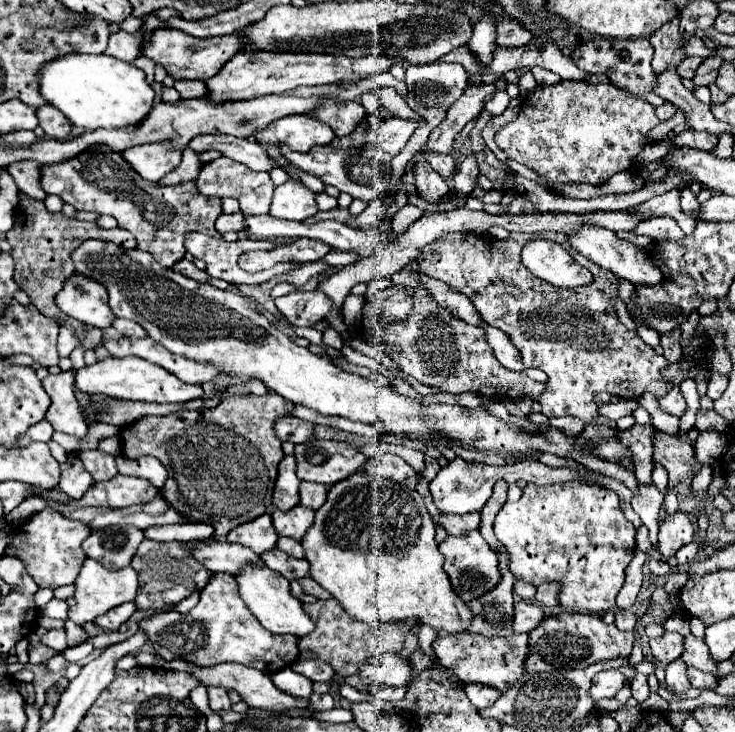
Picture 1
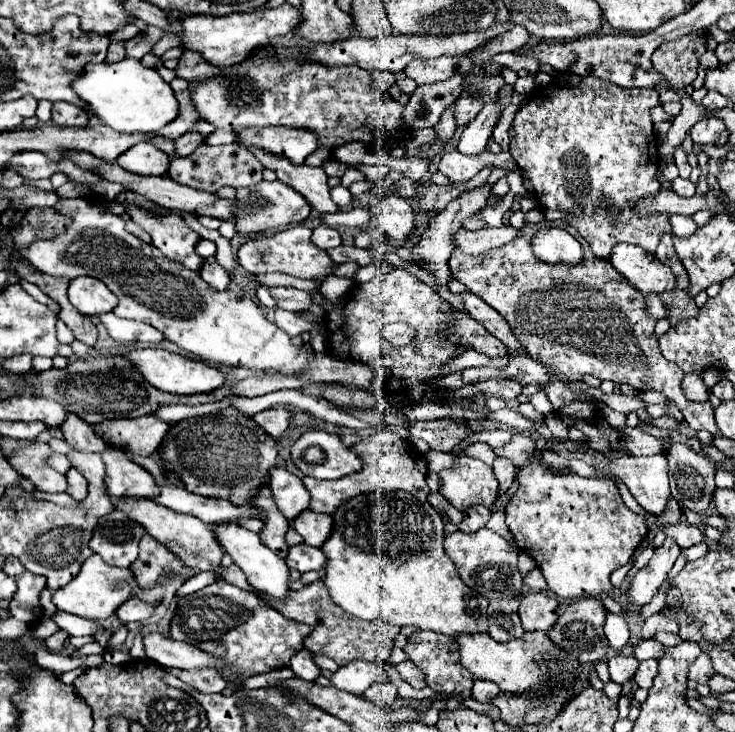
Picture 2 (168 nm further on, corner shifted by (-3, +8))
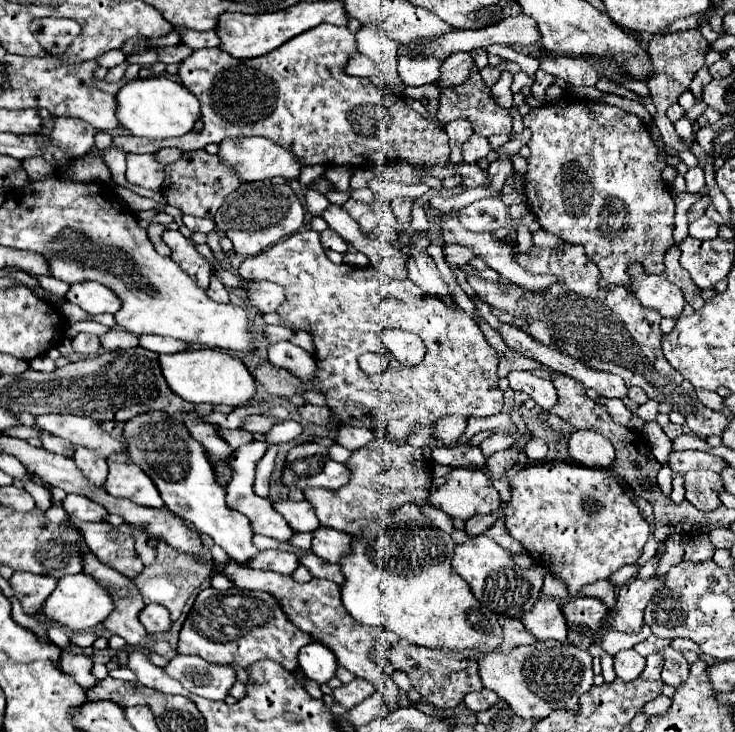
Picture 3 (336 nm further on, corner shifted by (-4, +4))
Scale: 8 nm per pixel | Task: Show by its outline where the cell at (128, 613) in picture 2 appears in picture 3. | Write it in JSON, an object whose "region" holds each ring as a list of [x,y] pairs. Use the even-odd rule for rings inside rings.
{"region":[[[146,605],[140,613],[140,623],[146,627],[146,633],[150,633],[150,637],[164,635],[172,627],[170,611],[162,605]]]}

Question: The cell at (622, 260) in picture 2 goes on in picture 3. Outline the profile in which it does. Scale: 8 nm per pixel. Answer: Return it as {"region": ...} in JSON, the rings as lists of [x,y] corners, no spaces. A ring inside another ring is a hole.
{"region":[[[642,265],[630,267],[634,295],[648,309],[658,311],[662,317],[678,319],[686,305],[682,291],[674,287],[664,275],[646,275]]]}

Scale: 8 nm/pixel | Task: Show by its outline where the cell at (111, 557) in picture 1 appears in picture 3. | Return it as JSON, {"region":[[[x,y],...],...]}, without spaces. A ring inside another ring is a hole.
{"region":[[[74,517],[72,521],[80,527],[88,547],[104,565],[116,569],[130,579],[134,579],[144,569],[140,557],[136,555],[134,539],[126,523],[114,527],[110,523],[84,523]]]}

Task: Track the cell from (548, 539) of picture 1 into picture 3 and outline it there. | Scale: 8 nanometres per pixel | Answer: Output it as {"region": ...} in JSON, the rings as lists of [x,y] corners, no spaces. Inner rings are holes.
{"region":[[[544,461],[516,471],[508,485],[512,497],[504,507],[504,525],[510,537],[520,541],[536,563],[564,579],[570,595],[580,593],[582,585],[608,579],[616,569],[636,563],[650,537],[650,525],[640,509],[624,493],[618,479],[604,469],[590,469],[574,461]]]}

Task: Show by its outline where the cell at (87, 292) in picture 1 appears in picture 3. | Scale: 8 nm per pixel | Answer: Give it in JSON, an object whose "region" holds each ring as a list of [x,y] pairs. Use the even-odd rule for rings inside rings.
{"region":[[[84,281],[74,283],[68,293],[68,301],[80,305],[84,311],[96,313],[116,313],[120,309],[120,299],[102,283]]]}

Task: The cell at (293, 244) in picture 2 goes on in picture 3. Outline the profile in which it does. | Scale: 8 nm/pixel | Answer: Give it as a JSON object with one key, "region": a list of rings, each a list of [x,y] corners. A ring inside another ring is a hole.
{"region":[[[302,229],[278,241],[278,245],[272,245],[270,249],[264,249],[262,253],[254,257],[246,257],[238,269],[238,275],[242,279],[264,279],[264,281],[282,285],[286,289],[286,307],[280,307],[276,313],[264,314],[265,323],[277,326],[286,325],[292,331],[306,331],[314,343],[312,357],[316,363],[316,375],[312,381],[302,381],[288,369],[272,365],[268,359],[262,359],[258,363],[254,371],[256,381],[272,397],[288,401],[294,407],[308,405],[308,401],[302,397],[306,391],[322,393],[332,413],[330,429],[338,431],[340,427],[364,427],[364,429],[376,431],[378,427],[384,427],[384,433],[380,437],[402,445],[406,443],[408,435],[414,431],[416,425],[432,425],[442,415],[460,413],[466,417],[490,417],[502,411],[504,391],[498,387],[496,351],[486,343],[480,327],[462,309],[450,309],[446,303],[442,305],[440,299],[424,295],[422,289],[408,279],[390,281],[384,273],[378,273],[370,265],[368,267],[352,267],[346,263],[334,265],[326,257],[320,245],[320,235],[316,231]],[[384,329],[402,329],[402,331],[420,335],[424,345],[428,347],[424,361],[416,367],[400,367],[400,375],[386,375],[389,366],[389,360],[386,360],[386,369],[380,371],[382,375],[374,375],[378,373],[362,375],[360,363],[356,359],[360,359],[366,353],[372,353],[366,351],[376,351],[384,355],[386,355],[386,349],[388,351],[388,347],[384,347],[380,341],[380,333]]]}

